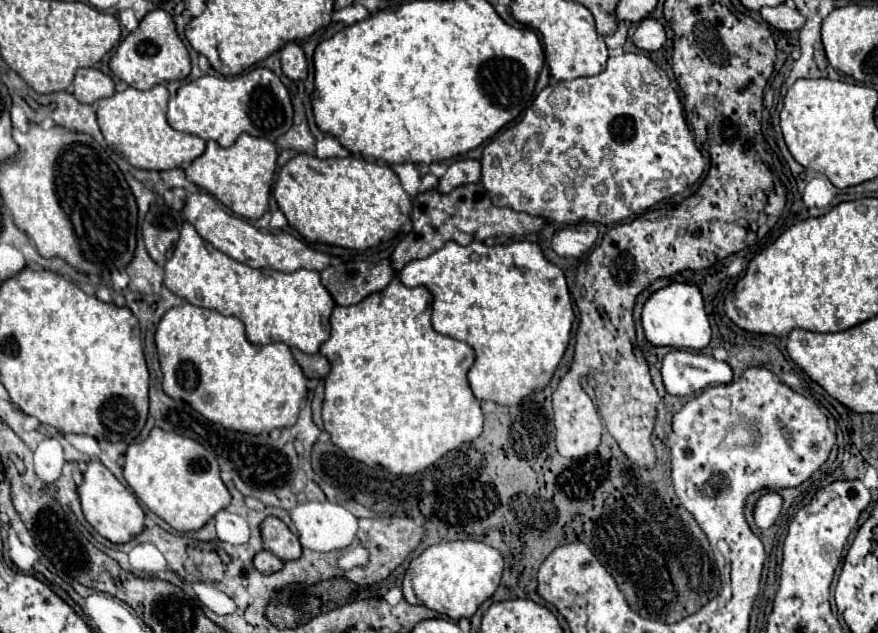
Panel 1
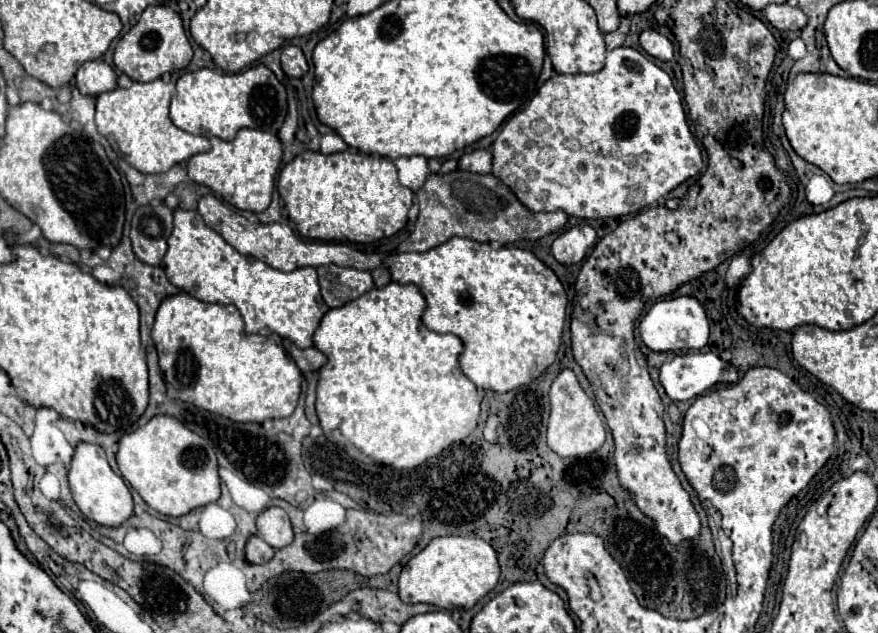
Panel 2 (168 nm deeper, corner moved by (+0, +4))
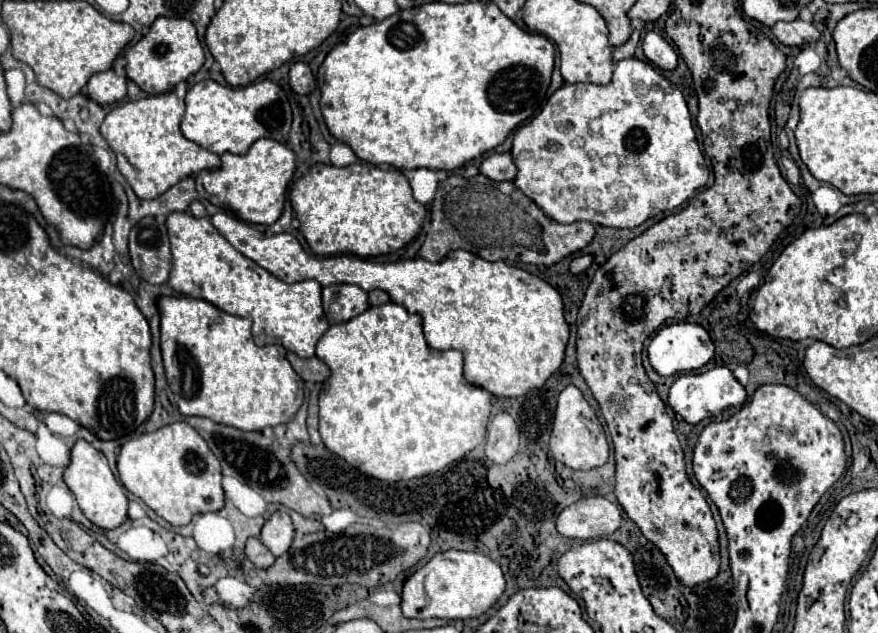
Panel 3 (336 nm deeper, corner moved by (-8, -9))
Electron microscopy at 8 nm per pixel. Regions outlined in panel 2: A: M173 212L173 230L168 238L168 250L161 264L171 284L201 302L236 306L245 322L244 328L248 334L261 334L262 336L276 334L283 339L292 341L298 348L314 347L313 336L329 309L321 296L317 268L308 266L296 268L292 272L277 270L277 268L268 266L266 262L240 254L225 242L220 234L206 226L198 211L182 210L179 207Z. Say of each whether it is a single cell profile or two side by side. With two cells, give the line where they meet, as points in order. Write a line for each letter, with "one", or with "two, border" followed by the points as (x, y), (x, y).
A: one

